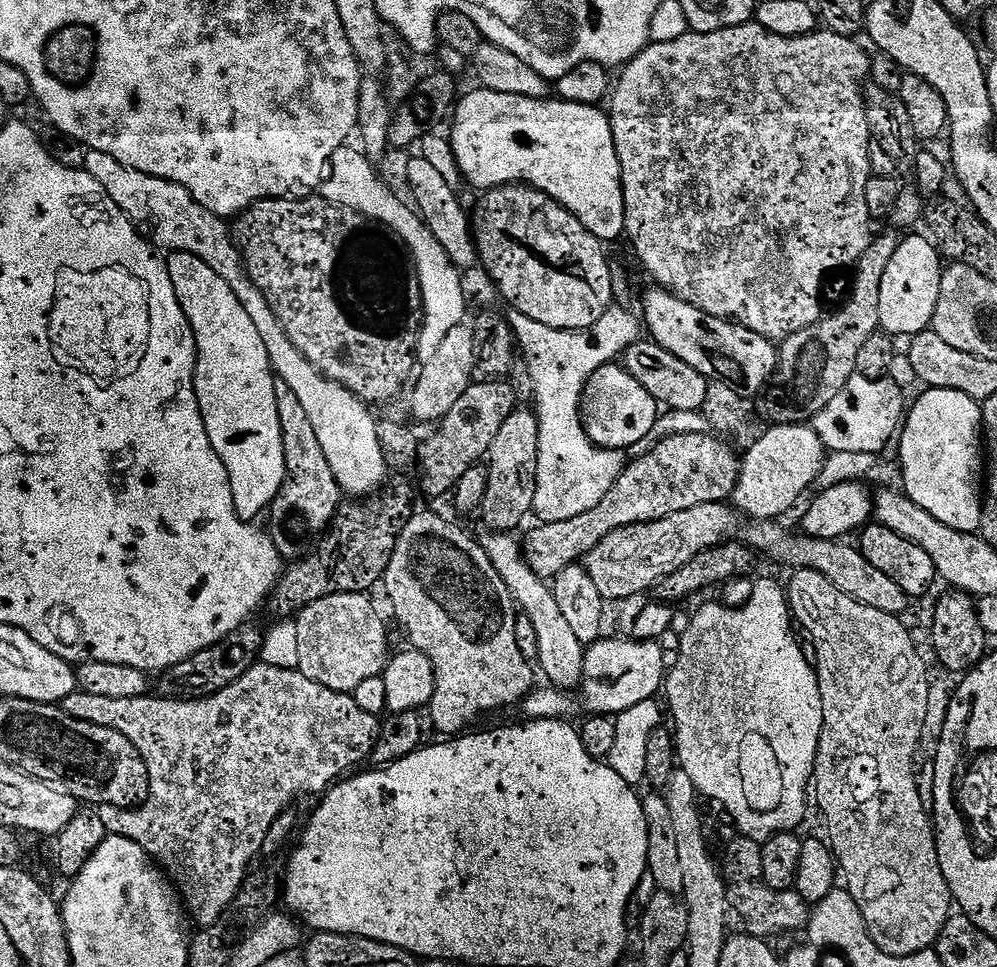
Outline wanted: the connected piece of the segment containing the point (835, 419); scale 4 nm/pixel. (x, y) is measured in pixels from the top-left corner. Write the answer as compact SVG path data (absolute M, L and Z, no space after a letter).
M863 374L852 376L850 382L846 382L846 386L838 394L838 398L834 398L834 402L827 404L810 421L810 427L822 438L825 449L829 453L836 451L866 451L880 454L883 453L883 448L891 440L893 443L894 437L897 435L898 429L906 416L906 400L904 404L906 392L905 389L898 387L891 378L883 379L871 380L870 377L863 376Z

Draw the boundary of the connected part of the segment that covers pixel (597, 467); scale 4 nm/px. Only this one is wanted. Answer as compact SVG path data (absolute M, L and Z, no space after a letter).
M619 266L612 269L612 298L614 304L594 326L578 331L545 326L516 309L511 309L506 316L536 387L534 411L540 422L540 441L532 511L537 521L546 524L566 522L566 518L578 518L578 514L594 510L594 506L610 494L610 486L618 482L626 467L623 451L600 448L588 437L580 414L584 387L589 379L602 366L617 361L642 334L639 317L630 313L638 308L632 276Z

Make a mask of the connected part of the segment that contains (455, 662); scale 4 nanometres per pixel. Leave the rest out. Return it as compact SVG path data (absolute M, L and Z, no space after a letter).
M419 512L408 517L396 537L394 554L390 558L382 588L388 591L392 612L404 627L412 643L409 645L415 651L426 654L436 671L436 685L430 705L436 732L444 738L456 738L467 733L475 725L472 724L475 720L491 712L500 712L503 708L515 709L533 691L537 673L522 650L518 650L518 605L512 598L512 591L506 582L502 582L498 570L494 570L494 562L486 558L486 550L479 539L463 532L444 516Z

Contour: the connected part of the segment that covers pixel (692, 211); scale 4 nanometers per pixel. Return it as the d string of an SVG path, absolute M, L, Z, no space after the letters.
M749 22L717 32L689 30L682 38L674 38L674 42L649 43L629 64L623 65L621 72L624 73L610 92L610 119L624 186L626 236L632 239L637 258L659 287L698 306L698 310L706 314L733 321L773 342L783 342L795 332L820 321L820 287L828 272L847 264L848 267L855 265L874 239L874 221L866 202L866 186L874 175L874 141L866 118L862 87L869 79L872 61L869 53L864 53L856 44L855 39L829 30L817 30L805 36L783 36L766 30L761 24Z

